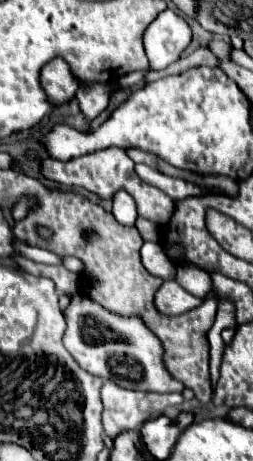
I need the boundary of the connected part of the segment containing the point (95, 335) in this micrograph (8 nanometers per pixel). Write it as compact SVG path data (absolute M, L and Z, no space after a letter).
M80 294L72 298L64 316L68 328L64 332L62 342L66 350L76 358L76 362L90 374L112 378L122 388L144 386L146 392L158 394L184 390L184 384L172 378L164 368L164 350L160 340L144 326L144 322L138 316L118 316Z

